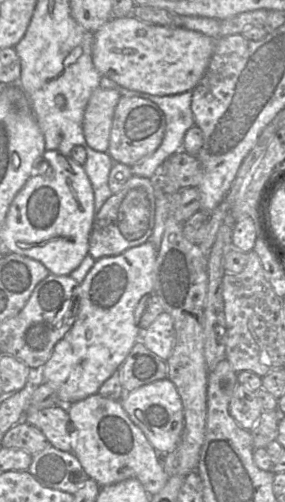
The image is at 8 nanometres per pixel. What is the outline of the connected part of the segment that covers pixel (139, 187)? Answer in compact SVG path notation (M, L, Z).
M132 176L118 193L106 200L95 215L89 237L89 255L95 260L117 256L147 242L154 229L155 209L154 181L141 176Z

